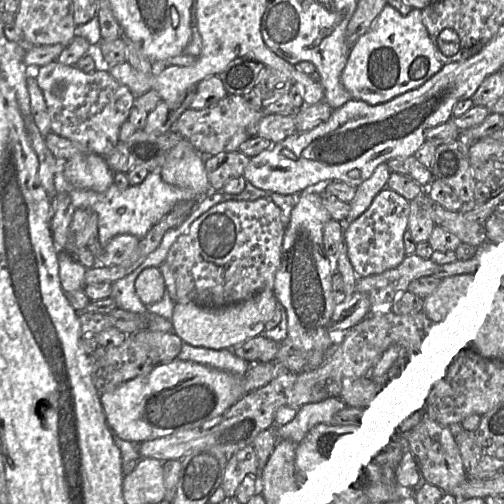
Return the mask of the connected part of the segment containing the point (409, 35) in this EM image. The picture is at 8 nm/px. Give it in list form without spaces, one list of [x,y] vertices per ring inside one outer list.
[[[387,4],[369,30],[360,36],[349,51],[347,63],[341,74],[341,83],[352,98],[370,105],[382,104],[391,99],[424,85],[435,76],[445,64],[439,60],[429,33],[422,22],[421,10],[412,8],[410,13],[402,15]]]

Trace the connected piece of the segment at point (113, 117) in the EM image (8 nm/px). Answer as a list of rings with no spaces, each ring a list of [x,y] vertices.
[[[52,61],[36,69],[38,87],[43,93],[51,122],[51,132],[77,142],[90,153],[105,156],[119,142],[121,125],[128,119],[135,95],[106,70],[85,73],[73,65]]]

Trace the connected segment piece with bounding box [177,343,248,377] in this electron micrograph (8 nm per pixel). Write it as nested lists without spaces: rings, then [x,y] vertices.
[[[184,343],[177,358],[223,370],[237,377],[247,376],[247,362],[236,357],[230,350],[213,350]]]

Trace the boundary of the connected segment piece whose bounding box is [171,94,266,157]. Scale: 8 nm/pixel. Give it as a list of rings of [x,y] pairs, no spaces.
[[[228,94],[207,108],[188,108],[173,124],[171,130],[188,140],[202,156],[210,157],[219,153],[238,151],[243,142],[256,136],[257,124],[265,114],[264,108],[254,110],[243,96]]]

